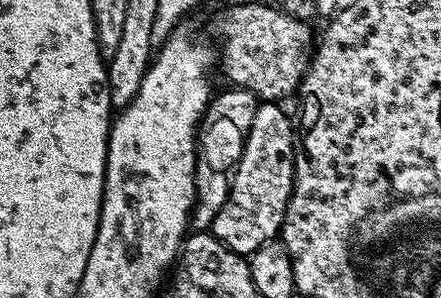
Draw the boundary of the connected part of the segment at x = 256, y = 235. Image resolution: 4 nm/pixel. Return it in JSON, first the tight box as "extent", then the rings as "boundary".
{"extent":[212,100,296,256],"boundary":[[[274,100],[259,101],[250,135],[246,138],[246,147],[236,169],[230,179],[230,195],[220,212],[214,217],[212,233],[215,238],[225,242],[227,248],[237,254],[248,256],[264,243],[277,239],[282,229],[284,212],[294,190],[294,147],[296,145],[296,130],[290,127],[290,118],[281,110]]]}

